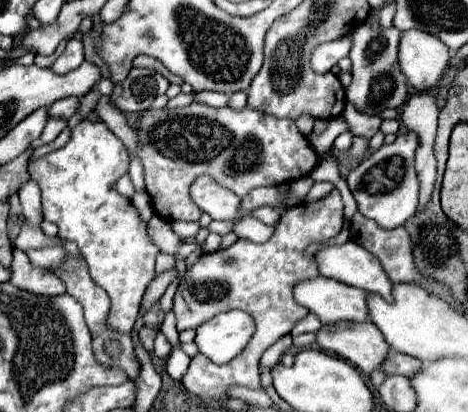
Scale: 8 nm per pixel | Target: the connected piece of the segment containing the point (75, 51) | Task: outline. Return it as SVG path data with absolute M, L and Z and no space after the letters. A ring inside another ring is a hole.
M67 41L65 51L57 57L57 61L51 65L51 69L57 75L63 75L63 73L73 71L81 63L83 63L83 43L81 41Z

